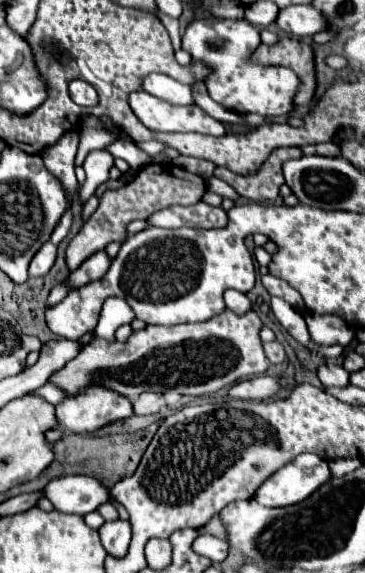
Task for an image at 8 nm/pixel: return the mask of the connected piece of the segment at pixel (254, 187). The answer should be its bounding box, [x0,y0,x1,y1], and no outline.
[215,148,301,202]

